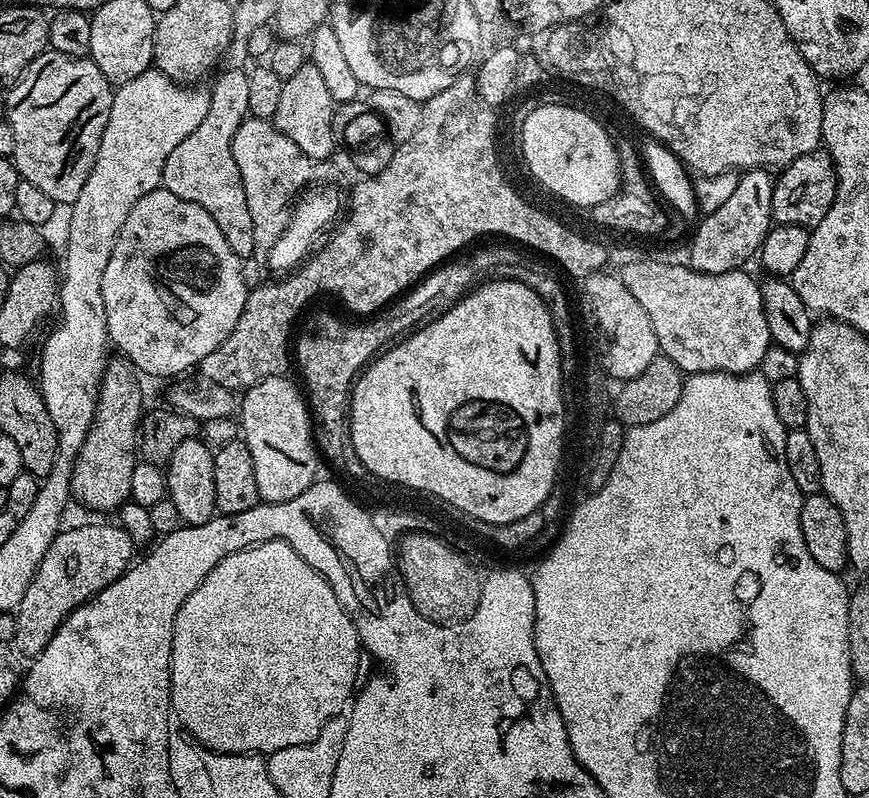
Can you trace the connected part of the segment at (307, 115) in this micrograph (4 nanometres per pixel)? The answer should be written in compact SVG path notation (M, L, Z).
M309 62L289 80L284 81L274 123L283 136L290 138L290 142L294 142L298 150L302 150L302 154L315 160L327 161L328 155L336 148L336 136L338 136L337 129L332 127L333 111L334 105L330 93L326 90L322 74L319 73L318 66Z

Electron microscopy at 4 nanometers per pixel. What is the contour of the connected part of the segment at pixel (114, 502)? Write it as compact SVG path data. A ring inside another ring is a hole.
M120 358L109 359L108 369L104 371L100 383L92 425L74 462L73 493L92 504L96 512L119 509L126 498L130 497L130 478L134 475L134 466L138 462L138 437L142 432L142 417L145 415L144 392L135 378L137 379L131 364ZM116 480L120 480L120 488L116 485Z

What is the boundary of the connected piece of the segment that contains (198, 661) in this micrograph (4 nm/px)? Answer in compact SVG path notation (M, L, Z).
M267 540L265 544L255 544L252 548L243 548L218 562L210 574L182 602L172 627L172 701L174 710L178 710L178 718L188 724L201 740L207 741L219 752L243 754L248 748L258 751L260 748L272 748L274 751L285 750L288 744L300 744L300 740L312 740L316 732L320 732L320 724L328 720L328 716L341 715L345 710L344 703L353 699L357 690L357 676L362 665L362 645L360 635L354 626L352 617L338 602L330 582L311 568L285 540Z

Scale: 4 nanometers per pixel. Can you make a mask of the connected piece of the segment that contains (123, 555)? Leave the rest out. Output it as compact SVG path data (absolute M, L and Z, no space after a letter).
M119 523L80 524L77 528L65 527L54 538L54 542L50 542L50 550L46 550L46 558L42 558L30 586L26 586L26 594L22 594L22 602L15 610L15 647L21 653L24 651L28 658L35 658L42 650L46 650L46 646L50 642L50 638L54 638L58 626L62 626L64 619L75 608L82 606L102 590L106 590L106 586L110 586L129 568L134 560L132 551L134 551L134 545L130 534L126 534L126 530L120 527Z

